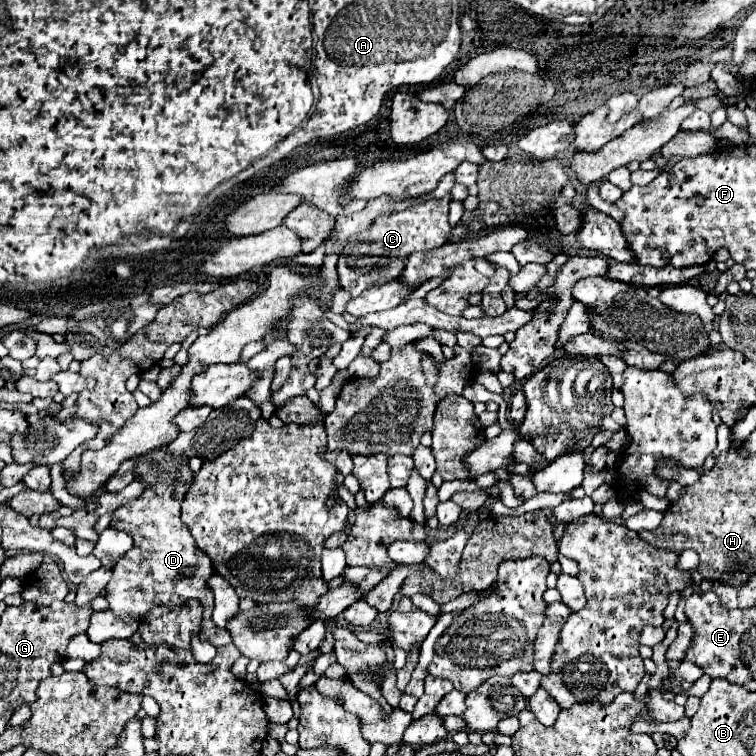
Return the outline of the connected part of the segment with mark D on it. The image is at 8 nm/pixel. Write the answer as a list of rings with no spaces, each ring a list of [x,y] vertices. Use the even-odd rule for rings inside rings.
[[[166,448],[152,450],[138,456],[138,476],[150,480],[150,488],[128,506],[114,512],[114,522],[110,528],[126,530],[134,538],[132,550],[128,550],[112,570],[112,580],[108,582],[106,600],[116,616],[144,616],[154,606],[165,605],[171,611],[179,609],[186,600],[198,600],[204,606],[204,640],[212,646],[224,646],[230,640],[230,632],[214,628],[212,610],[214,596],[206,588],[206,580],[214,574],[210,558],[196,548],[190,530],[180,520],[180,504],[188,486],[192,484],[192,474],[188,460],[170,458]]]

